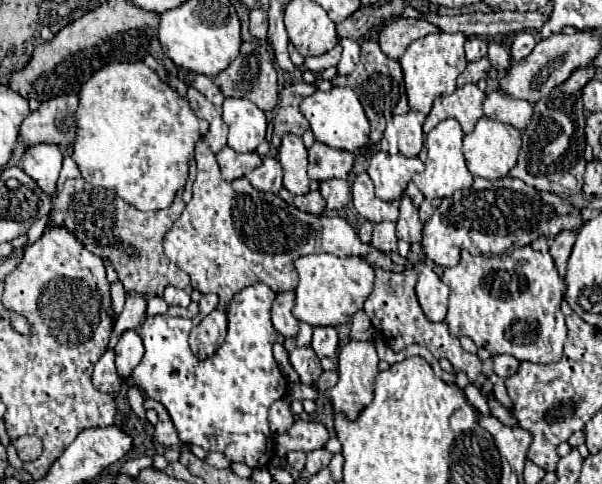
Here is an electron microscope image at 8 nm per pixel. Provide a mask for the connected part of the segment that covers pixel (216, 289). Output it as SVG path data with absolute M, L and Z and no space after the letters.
M204 138L196 142L194 158L196 178L192 184L192 200L164 236L164 252L168 260L190 276L190 286L194 290L232 298L242 288L262 282L276 294L288 290L294 292L294 260L298 256L320 252L338 258L358 256L370 266L380 266L390 272L404 270L404 266L392 262L390 256L372 244L364 244L344 218L302 212L276 194L254 190L246 178L226 182L214 154L206 148Z

